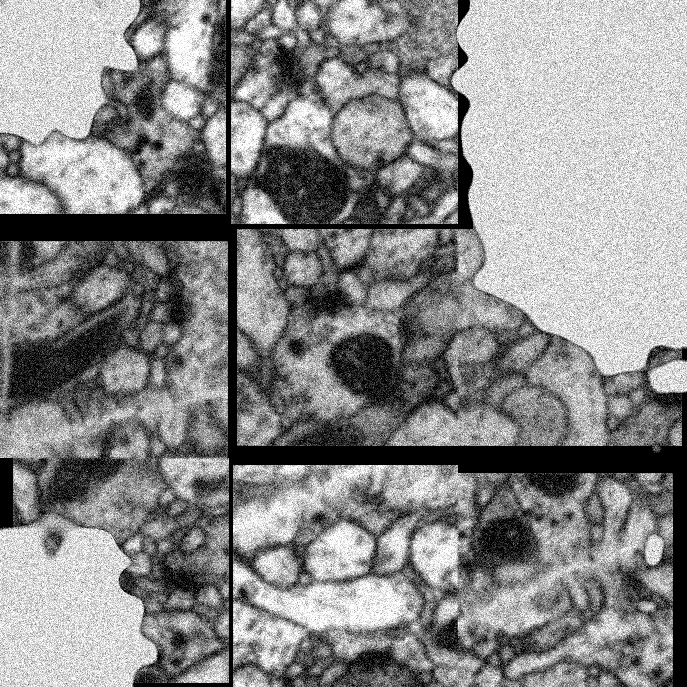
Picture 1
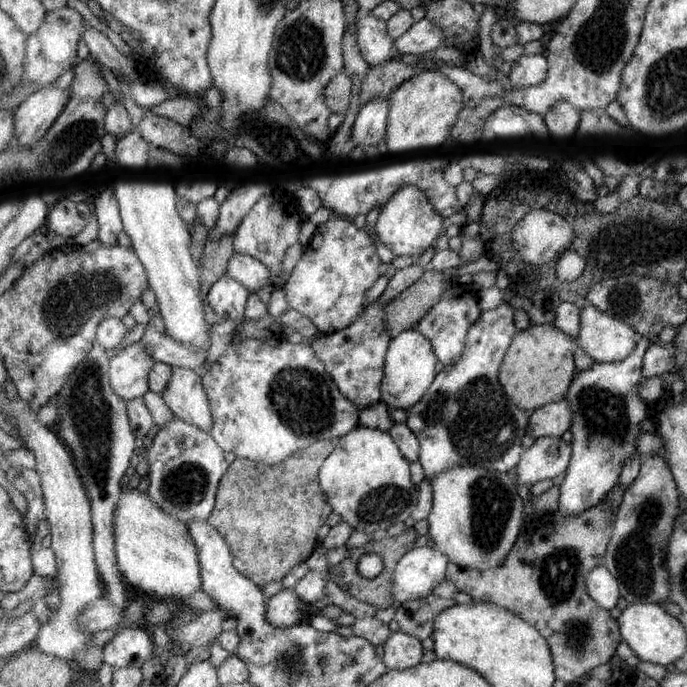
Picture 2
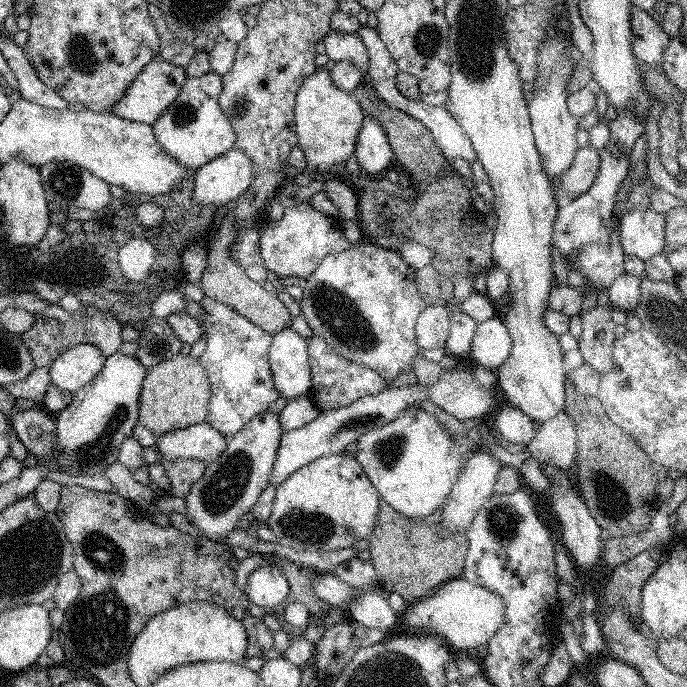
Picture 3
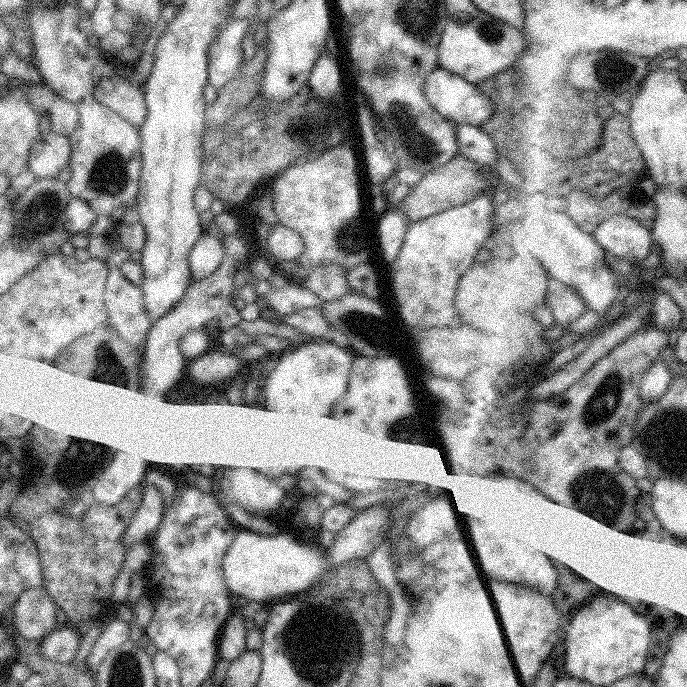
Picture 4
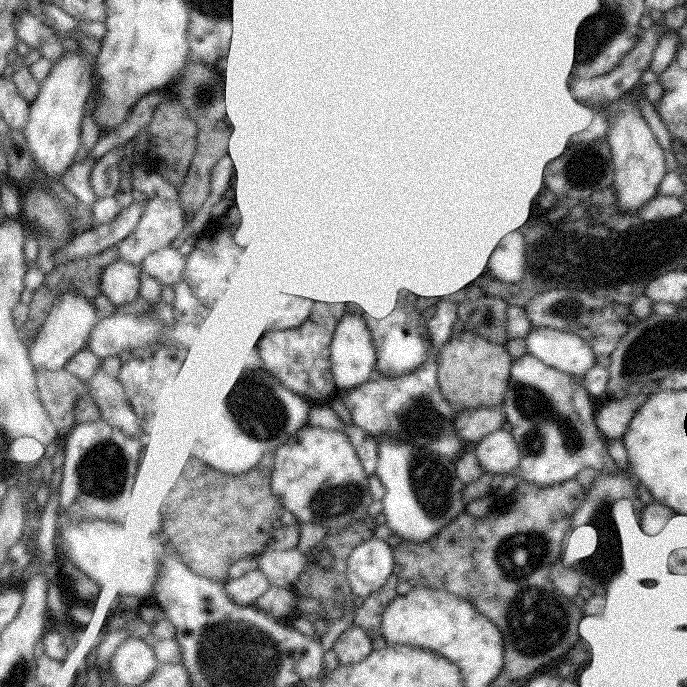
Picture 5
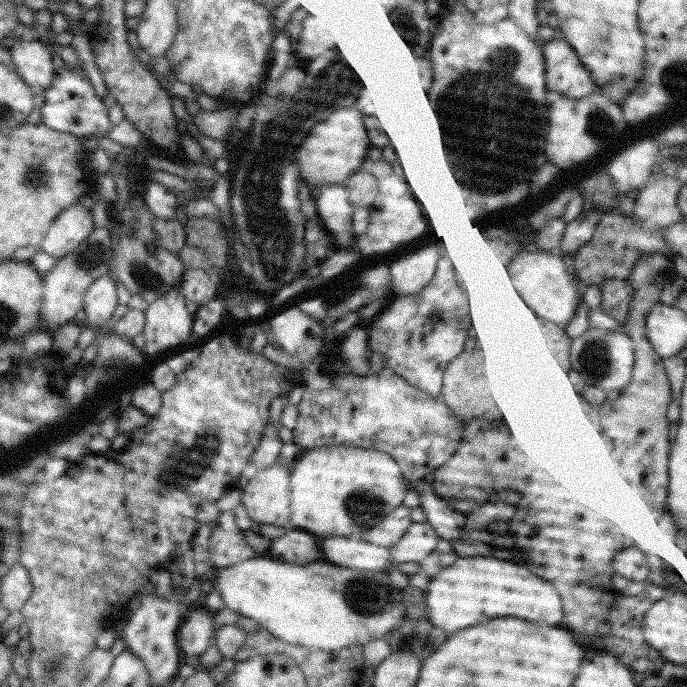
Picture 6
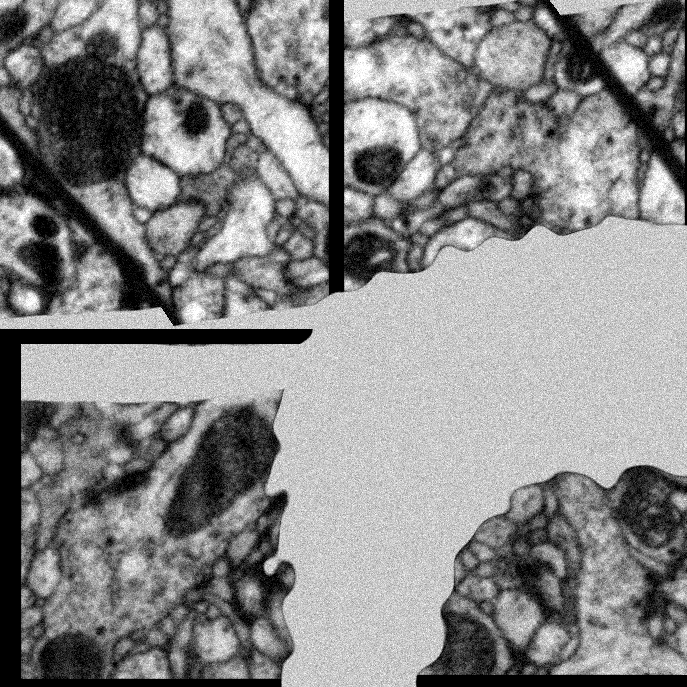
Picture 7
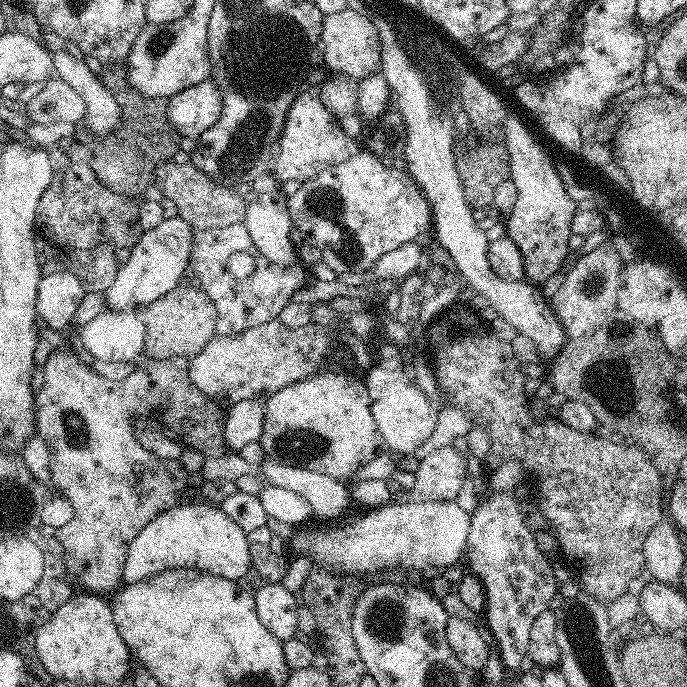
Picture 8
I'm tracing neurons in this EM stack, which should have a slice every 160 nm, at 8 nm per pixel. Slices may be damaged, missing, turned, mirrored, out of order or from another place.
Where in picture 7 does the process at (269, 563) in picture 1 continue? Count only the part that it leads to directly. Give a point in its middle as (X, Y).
(153, 186)

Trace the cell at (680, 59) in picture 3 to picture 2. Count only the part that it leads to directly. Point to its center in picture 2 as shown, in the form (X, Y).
(30, 12)

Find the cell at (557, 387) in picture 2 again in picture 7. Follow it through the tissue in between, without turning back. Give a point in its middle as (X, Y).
(512, 57)

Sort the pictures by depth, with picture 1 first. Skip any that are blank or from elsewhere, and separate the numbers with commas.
1, 2, 5, 3, 4, 8, 6, 7

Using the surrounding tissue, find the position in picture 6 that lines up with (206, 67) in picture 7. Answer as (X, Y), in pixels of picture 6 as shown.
(614, 79)

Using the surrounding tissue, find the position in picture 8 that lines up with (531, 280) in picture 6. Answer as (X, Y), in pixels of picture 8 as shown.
(180, 251)

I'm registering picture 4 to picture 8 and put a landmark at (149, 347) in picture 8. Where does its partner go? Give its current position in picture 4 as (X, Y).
(534, 299)

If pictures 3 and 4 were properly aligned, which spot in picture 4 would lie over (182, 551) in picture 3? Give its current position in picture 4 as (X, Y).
(496, 438)

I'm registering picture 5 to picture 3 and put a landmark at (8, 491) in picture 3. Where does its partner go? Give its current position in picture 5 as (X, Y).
(636, 487)

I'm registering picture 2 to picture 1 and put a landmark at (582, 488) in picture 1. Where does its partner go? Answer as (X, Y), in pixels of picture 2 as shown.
(324, 66)

